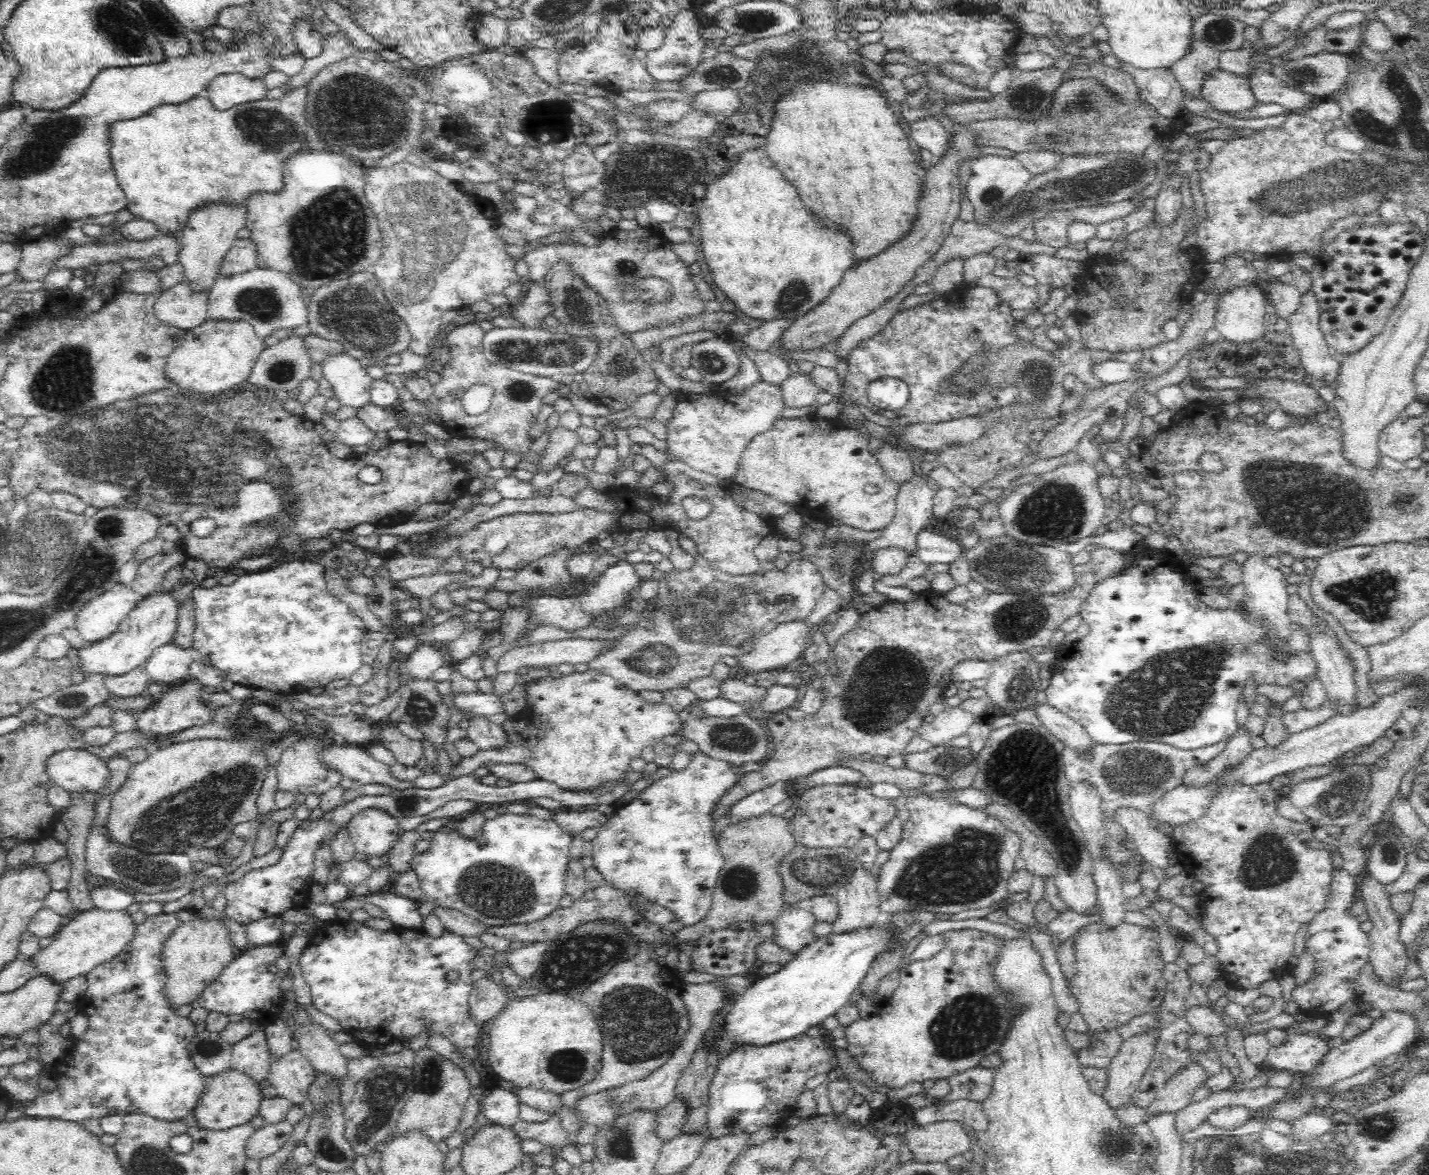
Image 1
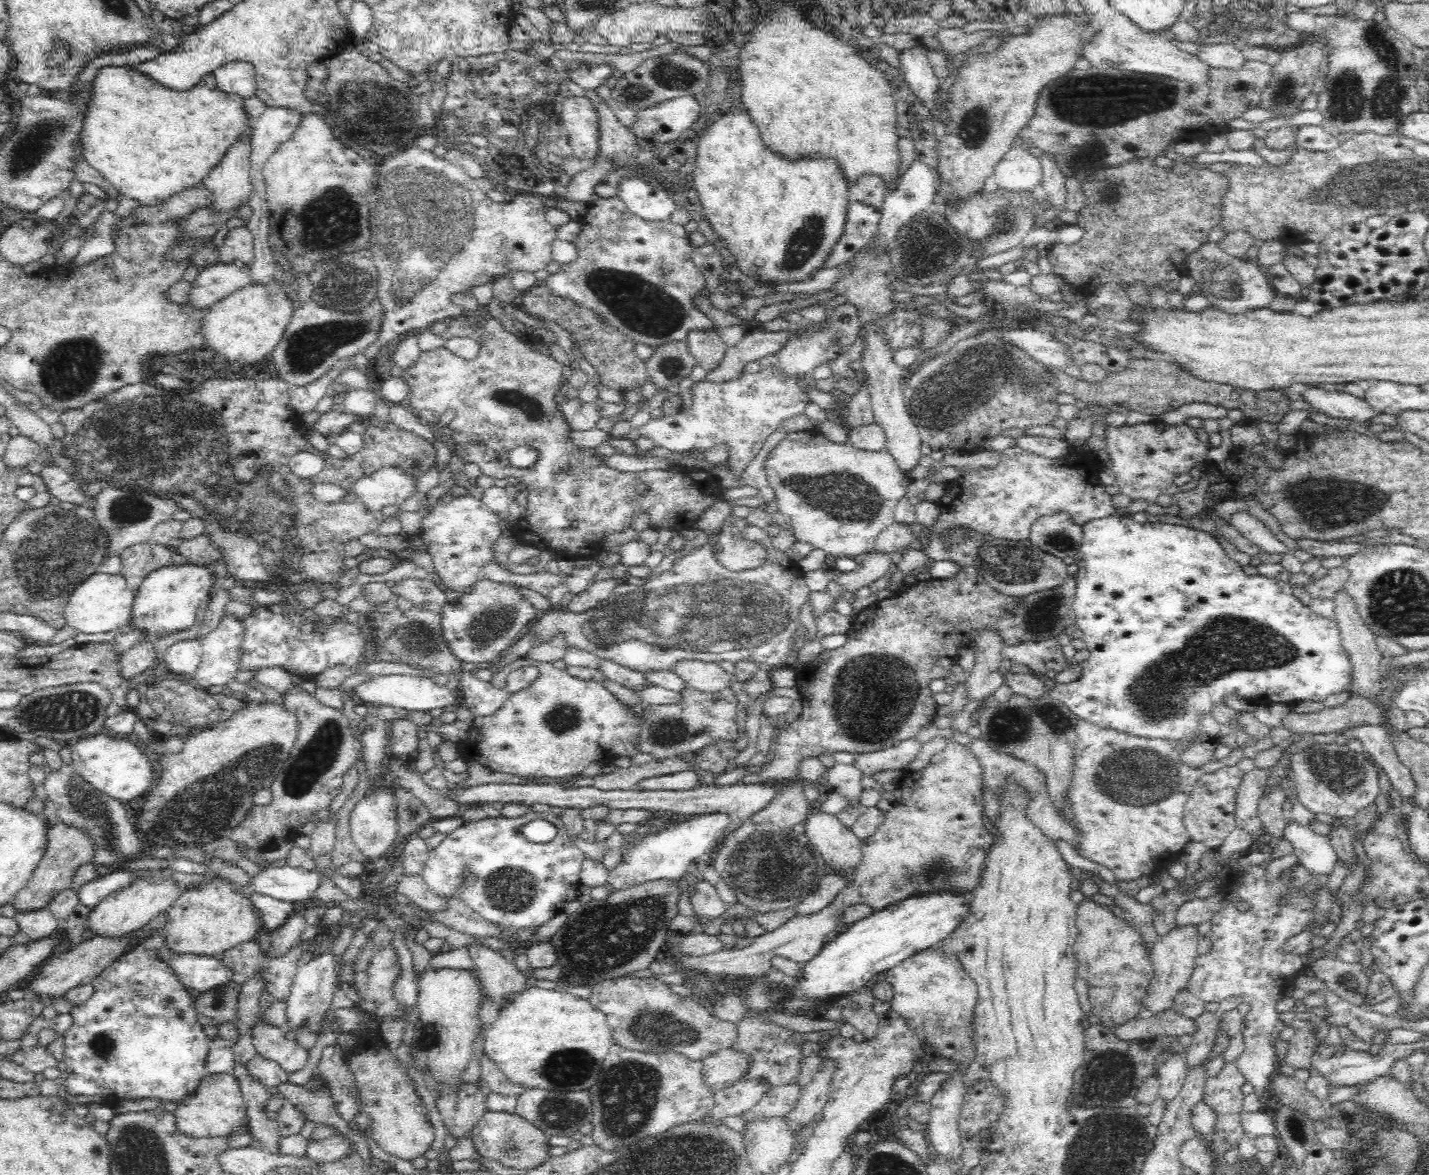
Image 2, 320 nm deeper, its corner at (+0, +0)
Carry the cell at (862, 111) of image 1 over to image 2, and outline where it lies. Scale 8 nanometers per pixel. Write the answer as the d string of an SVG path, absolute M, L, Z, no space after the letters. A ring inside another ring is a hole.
M780 8L778 14L770 14L770 22L766 26L760 26L752 38L748 40L748 44L740 50L740 81L742 81L742 101L744 101L745 112L748 117L754 122L754 125L759 130L759 135L766 144L766 148L770 148L770 152L774 152L776 156L784 158L788 162L798 162L798 160L816 160L818 158L826 158L834 161L834 164L839 168L839 171L845 178L848 187L852 187L857 183L862 176L875 176L881 180L881 184L886 190L886 193L891 193L896 190L898 182L898 170L903 166L900 165L900 152L898 151L898 128L896 113L896 96L892 95L892 83L885 79L884 73L872 66L864 58L858 55L858 52L850 45L838 40L831 34L824 34L818 28L812 28L808 22L804 22L798 16L798 10L794 8Z

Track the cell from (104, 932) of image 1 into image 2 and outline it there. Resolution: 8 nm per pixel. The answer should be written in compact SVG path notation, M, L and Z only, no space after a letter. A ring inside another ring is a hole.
M138 880L130 888L110 894L91 909L86 920L86 938L106 941L124 939L128 934L147 926L160 913L165 914L181 894L175 882L171 880L164 882Z

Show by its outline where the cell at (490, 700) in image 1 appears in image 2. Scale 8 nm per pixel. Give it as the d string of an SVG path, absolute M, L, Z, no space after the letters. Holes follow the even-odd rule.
M390 674L388 676L376 676L370 682L364 682L355 686L351 692L356 702L378 703L386 706L394 706L409 711L436 710L436 708L449 707L452 704L461 703L461 692L452 690L447 685L439 686L429 678L412 678Z

